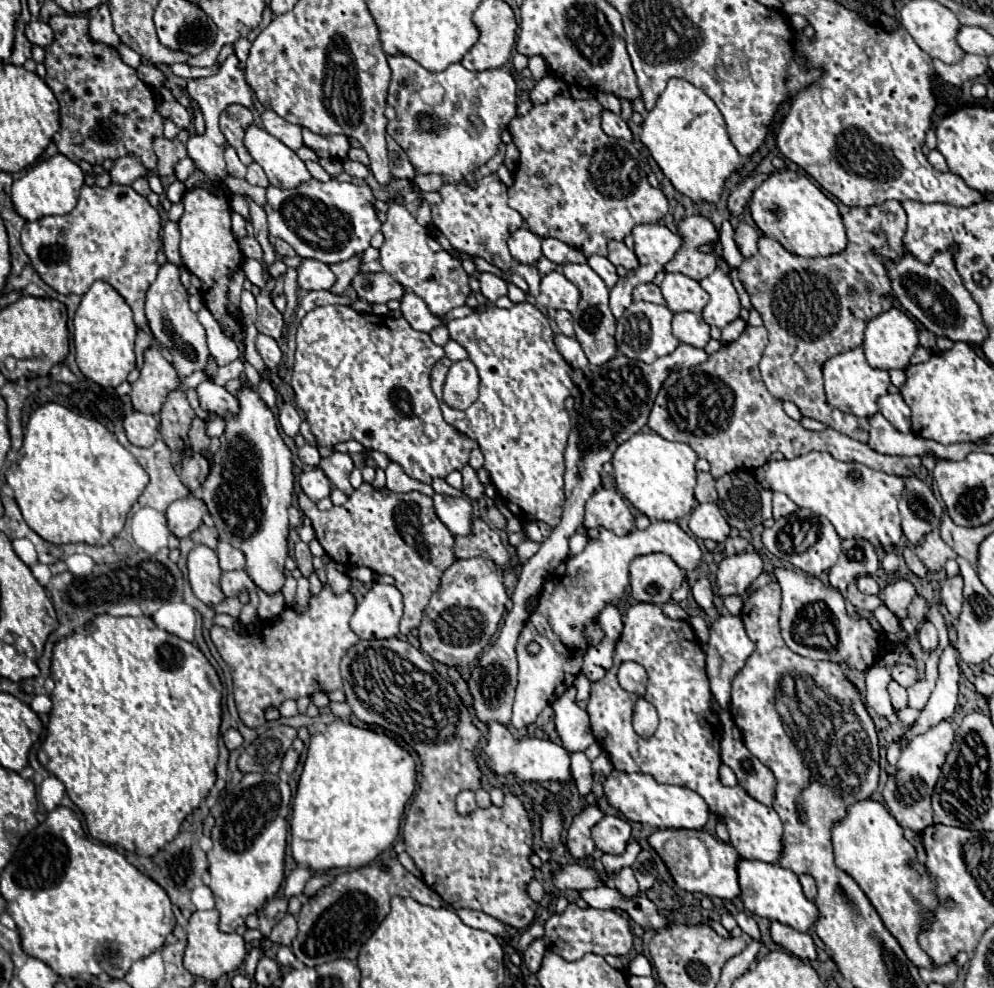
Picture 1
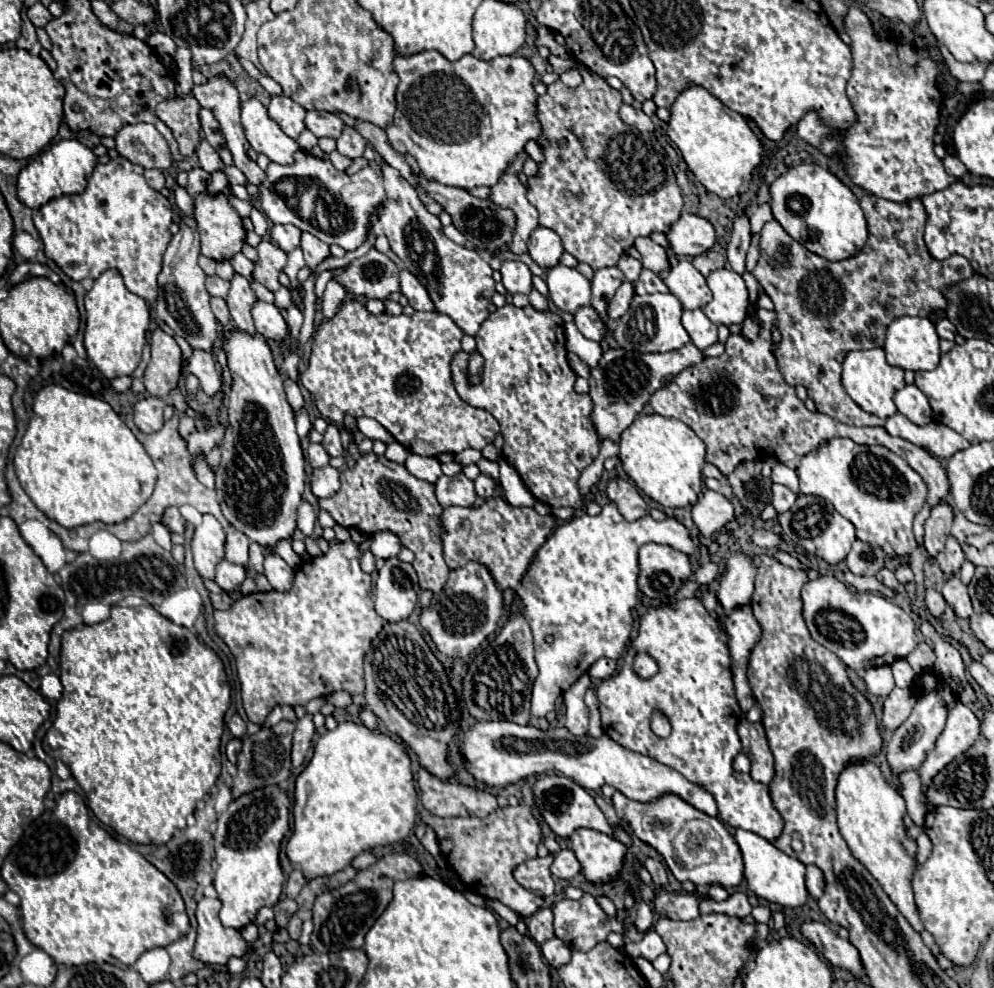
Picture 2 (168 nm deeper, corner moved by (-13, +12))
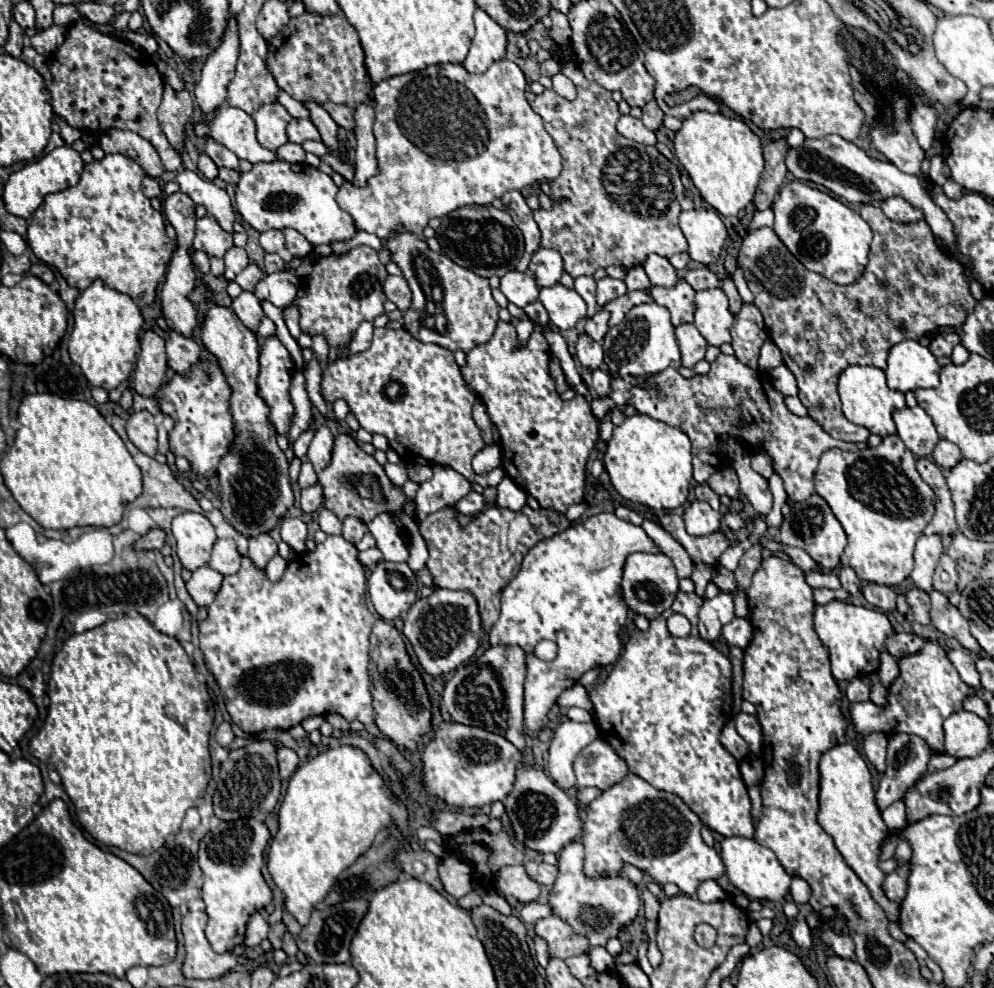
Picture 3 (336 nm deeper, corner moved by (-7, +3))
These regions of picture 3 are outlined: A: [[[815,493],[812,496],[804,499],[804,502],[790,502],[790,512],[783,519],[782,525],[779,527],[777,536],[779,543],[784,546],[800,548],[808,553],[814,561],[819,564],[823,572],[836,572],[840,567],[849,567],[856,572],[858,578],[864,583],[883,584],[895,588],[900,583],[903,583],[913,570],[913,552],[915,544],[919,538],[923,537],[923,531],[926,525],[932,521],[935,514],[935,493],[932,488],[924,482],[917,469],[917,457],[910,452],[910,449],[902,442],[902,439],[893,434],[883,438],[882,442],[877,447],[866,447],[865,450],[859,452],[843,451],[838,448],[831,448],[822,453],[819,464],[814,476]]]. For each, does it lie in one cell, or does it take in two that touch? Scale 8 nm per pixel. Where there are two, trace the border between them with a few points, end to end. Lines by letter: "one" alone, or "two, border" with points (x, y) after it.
A: two, border (815, 493), (827, 503), (845, 533), (845, 546), (839, 556), (840, 566)

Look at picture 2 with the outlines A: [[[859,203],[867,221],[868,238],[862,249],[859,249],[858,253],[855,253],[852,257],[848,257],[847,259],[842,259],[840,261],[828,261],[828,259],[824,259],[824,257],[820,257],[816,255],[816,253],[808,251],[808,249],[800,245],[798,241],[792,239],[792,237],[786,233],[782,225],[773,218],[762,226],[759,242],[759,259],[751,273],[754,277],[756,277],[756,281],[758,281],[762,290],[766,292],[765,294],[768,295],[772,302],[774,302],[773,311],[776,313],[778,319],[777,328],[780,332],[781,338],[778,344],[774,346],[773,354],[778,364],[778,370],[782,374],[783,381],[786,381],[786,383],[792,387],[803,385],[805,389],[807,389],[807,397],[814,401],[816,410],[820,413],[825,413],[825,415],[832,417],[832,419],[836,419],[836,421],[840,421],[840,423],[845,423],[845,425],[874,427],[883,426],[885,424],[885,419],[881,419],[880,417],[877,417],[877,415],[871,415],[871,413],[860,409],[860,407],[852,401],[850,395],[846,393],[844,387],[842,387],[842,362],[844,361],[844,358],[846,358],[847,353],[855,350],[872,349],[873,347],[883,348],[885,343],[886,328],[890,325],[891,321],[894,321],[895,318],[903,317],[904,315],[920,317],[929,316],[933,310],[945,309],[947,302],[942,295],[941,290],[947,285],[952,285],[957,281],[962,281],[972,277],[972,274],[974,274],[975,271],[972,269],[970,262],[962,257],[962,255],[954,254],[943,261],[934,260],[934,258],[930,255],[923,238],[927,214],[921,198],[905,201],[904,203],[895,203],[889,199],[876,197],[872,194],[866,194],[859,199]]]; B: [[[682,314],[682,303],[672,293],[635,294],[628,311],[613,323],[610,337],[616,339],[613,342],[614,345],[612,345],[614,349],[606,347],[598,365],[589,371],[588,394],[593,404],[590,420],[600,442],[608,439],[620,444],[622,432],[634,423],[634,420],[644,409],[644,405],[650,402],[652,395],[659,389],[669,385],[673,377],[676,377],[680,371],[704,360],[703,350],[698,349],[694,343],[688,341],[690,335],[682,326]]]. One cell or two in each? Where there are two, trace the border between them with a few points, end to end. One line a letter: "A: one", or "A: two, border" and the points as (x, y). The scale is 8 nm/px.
A: one
B: two, border (687, 340), (678, 348), (664, 352), (638, 352), (627, 350), (616, 344), (614, 345)

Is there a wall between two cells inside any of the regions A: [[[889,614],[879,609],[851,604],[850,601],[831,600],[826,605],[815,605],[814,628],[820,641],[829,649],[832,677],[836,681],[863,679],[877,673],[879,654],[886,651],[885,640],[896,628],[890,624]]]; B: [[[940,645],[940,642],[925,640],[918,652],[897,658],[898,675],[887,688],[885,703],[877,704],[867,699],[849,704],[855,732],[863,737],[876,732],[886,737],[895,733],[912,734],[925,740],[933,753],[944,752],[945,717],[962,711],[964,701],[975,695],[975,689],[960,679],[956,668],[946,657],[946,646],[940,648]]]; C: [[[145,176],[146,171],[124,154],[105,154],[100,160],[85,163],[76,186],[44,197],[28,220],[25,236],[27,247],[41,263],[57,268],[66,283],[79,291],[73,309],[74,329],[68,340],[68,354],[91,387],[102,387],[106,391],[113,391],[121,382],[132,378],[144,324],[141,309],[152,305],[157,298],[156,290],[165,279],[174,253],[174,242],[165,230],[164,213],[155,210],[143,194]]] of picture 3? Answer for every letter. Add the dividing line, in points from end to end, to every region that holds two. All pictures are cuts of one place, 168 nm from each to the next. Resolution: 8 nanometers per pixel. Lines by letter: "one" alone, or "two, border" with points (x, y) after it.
A: one
B: one
C: two, border (79, 291), (84, 289), (94, 279), (99, 278), (114, 289), (125, 293), (141, 308)

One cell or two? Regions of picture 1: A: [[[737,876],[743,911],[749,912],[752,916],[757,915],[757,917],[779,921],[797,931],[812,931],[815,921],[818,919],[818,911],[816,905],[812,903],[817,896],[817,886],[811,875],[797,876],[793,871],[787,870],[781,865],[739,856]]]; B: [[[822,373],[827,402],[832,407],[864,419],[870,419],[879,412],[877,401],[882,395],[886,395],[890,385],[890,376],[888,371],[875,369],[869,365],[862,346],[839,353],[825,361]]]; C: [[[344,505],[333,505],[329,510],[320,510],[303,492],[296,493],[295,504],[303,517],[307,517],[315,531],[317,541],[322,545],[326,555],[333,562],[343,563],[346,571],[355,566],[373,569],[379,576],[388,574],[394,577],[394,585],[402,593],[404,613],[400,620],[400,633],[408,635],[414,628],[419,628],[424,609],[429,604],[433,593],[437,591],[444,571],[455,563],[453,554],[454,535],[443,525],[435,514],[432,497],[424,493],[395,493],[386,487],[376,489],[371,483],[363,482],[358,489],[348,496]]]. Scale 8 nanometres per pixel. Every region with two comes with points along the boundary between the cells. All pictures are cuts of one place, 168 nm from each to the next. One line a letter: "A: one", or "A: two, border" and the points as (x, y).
A: two, border (798, 876), (802, 893), (811, 902)
B: one
C: one

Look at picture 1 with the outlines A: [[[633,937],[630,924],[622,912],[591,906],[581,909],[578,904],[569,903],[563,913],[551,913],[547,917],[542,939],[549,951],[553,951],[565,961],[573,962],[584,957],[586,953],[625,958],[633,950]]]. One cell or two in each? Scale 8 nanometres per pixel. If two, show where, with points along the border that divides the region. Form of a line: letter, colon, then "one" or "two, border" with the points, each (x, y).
A: one

